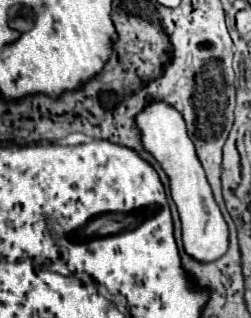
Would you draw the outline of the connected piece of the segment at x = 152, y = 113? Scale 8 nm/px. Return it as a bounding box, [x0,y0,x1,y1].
[136,101,228,261]

